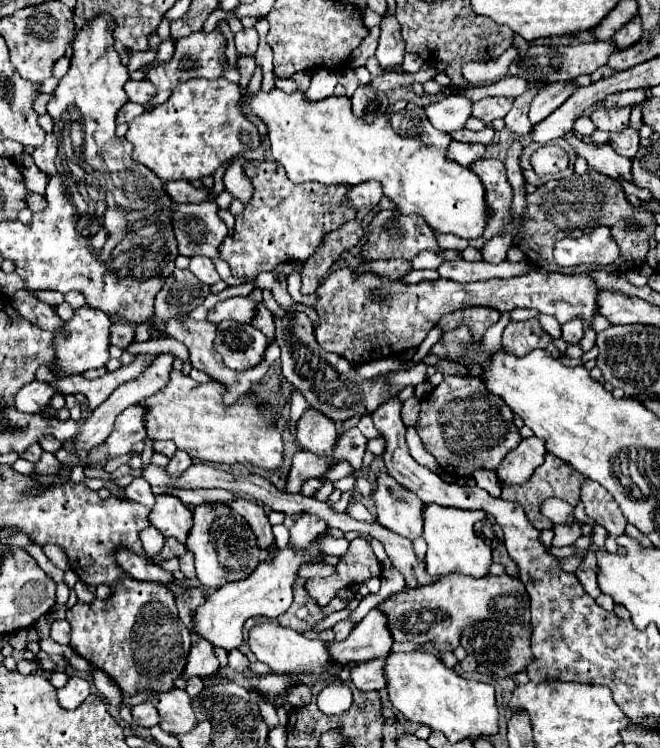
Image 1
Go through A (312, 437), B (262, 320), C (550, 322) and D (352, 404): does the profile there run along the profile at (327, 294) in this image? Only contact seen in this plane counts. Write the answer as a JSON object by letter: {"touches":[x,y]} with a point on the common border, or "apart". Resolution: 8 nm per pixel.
{"A":"apart","B":"apart","C":{"touches":[551,316]},"D":{"touches":[330,351]}}

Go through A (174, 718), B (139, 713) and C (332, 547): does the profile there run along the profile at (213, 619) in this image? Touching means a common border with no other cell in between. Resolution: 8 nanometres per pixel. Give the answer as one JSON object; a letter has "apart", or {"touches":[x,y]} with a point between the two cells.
{"A":"apart","B":"apart","C":{"touches":[319,547]}}

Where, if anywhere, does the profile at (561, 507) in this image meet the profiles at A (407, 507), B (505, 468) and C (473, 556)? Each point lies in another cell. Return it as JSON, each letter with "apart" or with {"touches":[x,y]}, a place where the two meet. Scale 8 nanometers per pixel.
{"A":"apart","B":"apart","C":"apart"}

